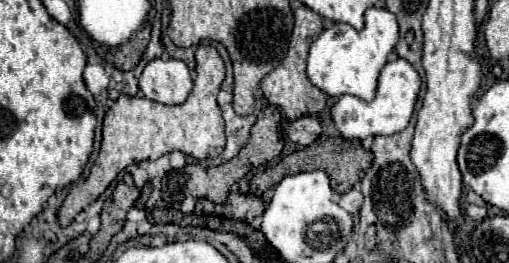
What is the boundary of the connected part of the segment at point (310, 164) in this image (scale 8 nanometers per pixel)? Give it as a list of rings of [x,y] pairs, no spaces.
[[[343,137],[317,139],[309,147],[283,157],[275,167],[267,169],[267,173],[269,173],[269,187],[273,187],[275,183],[279,183],[287,175],[295,175],[295,173],[301,173],[301,171],[323,169],[327,175],[331,173],[331,187],[333,187],[333,191],[335,193],[347,193],[357,181],[361,181],[365,177],[365,171],[371,167],[371,161],[373,161],[371,151],[363,149],[359,141],[347,141]]]

